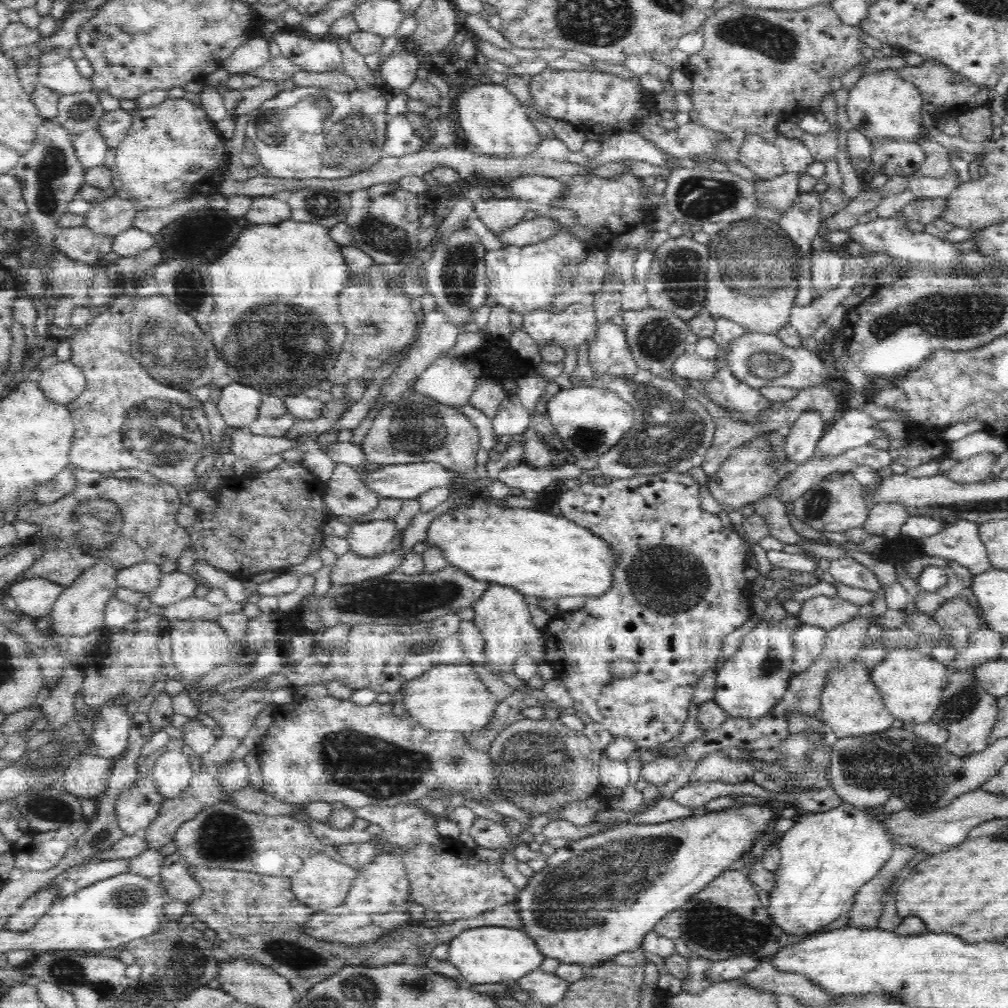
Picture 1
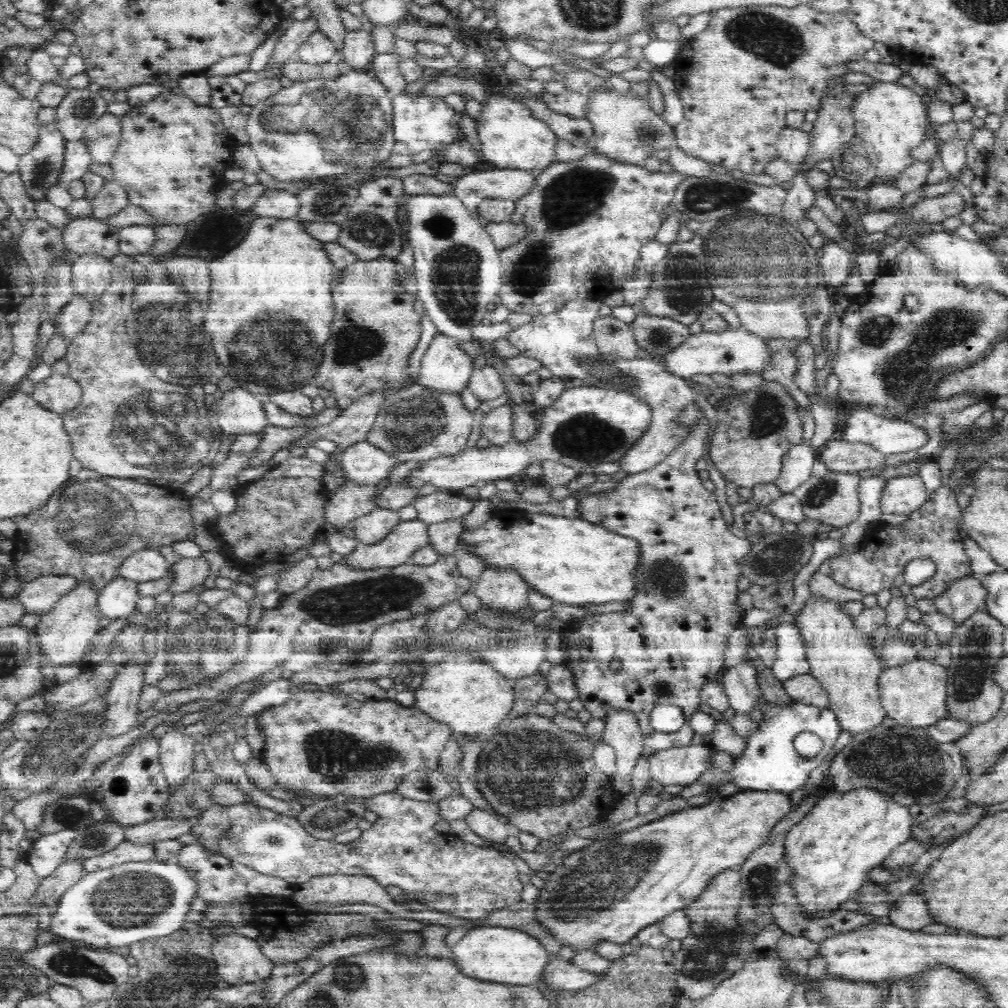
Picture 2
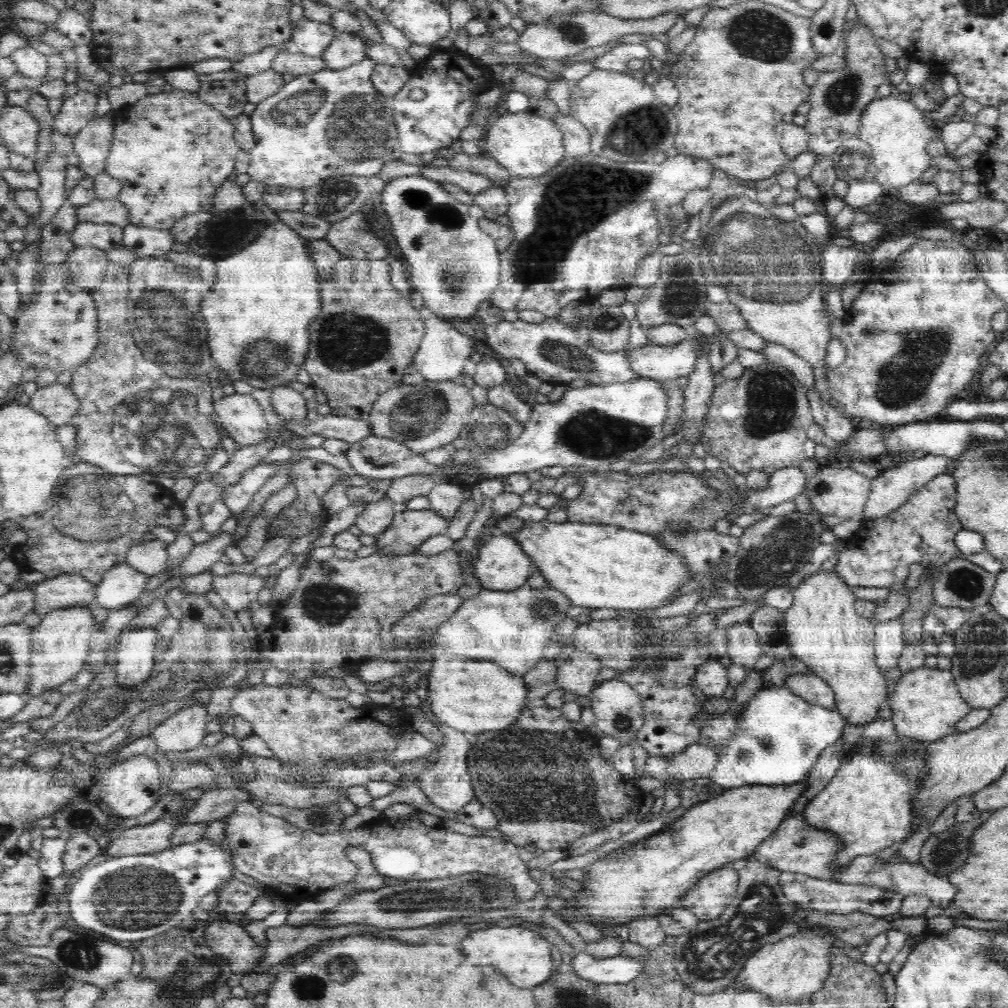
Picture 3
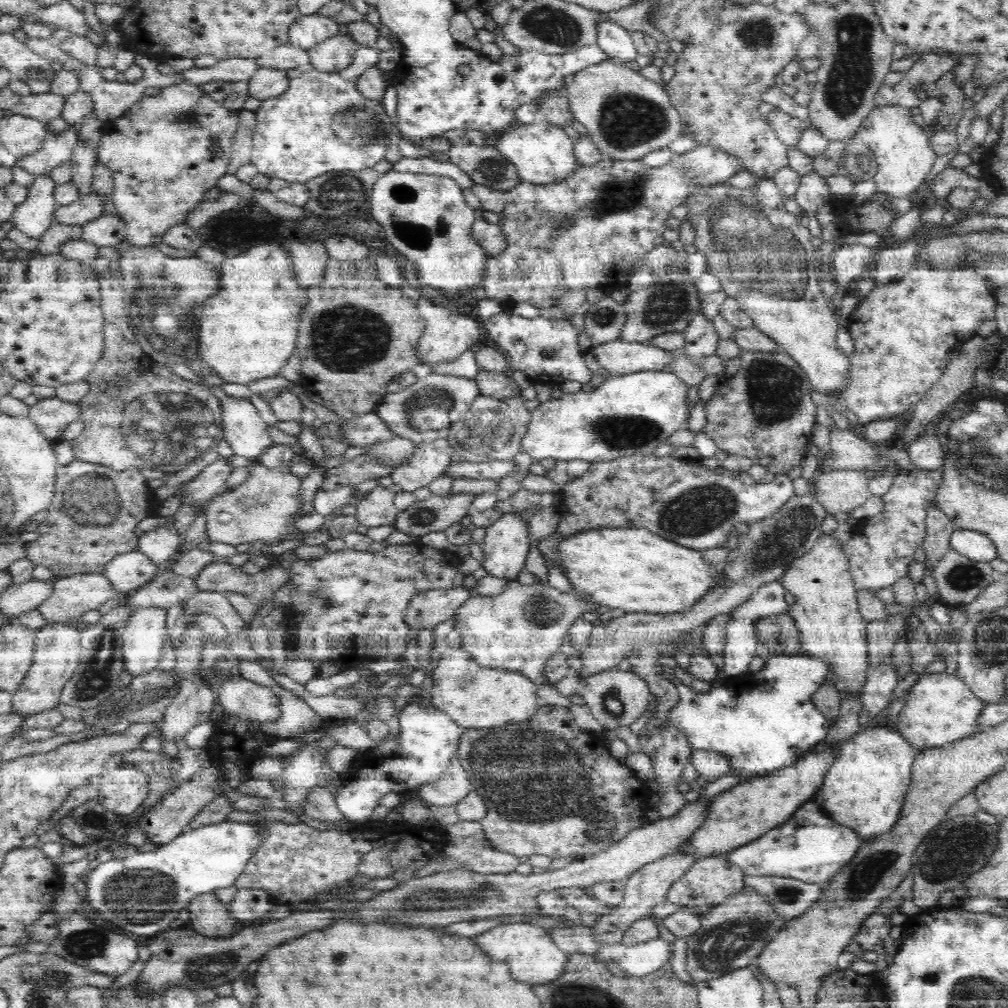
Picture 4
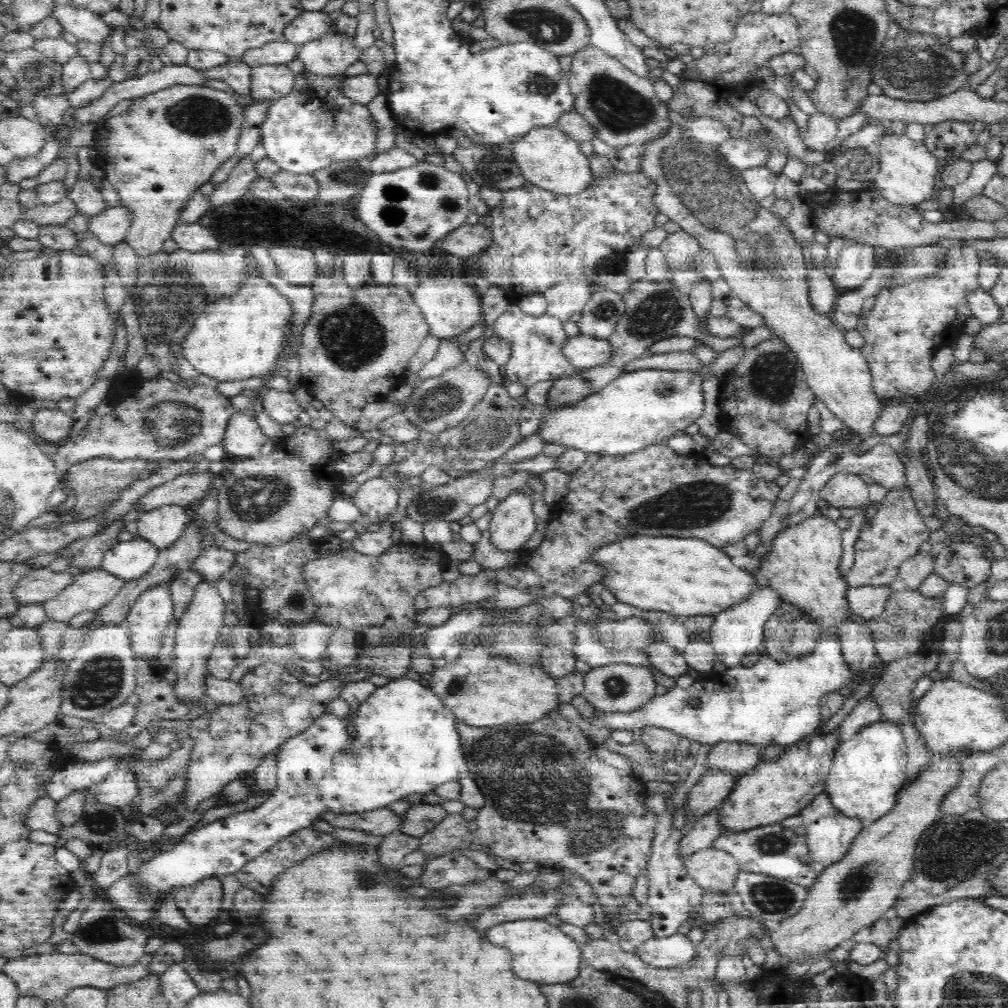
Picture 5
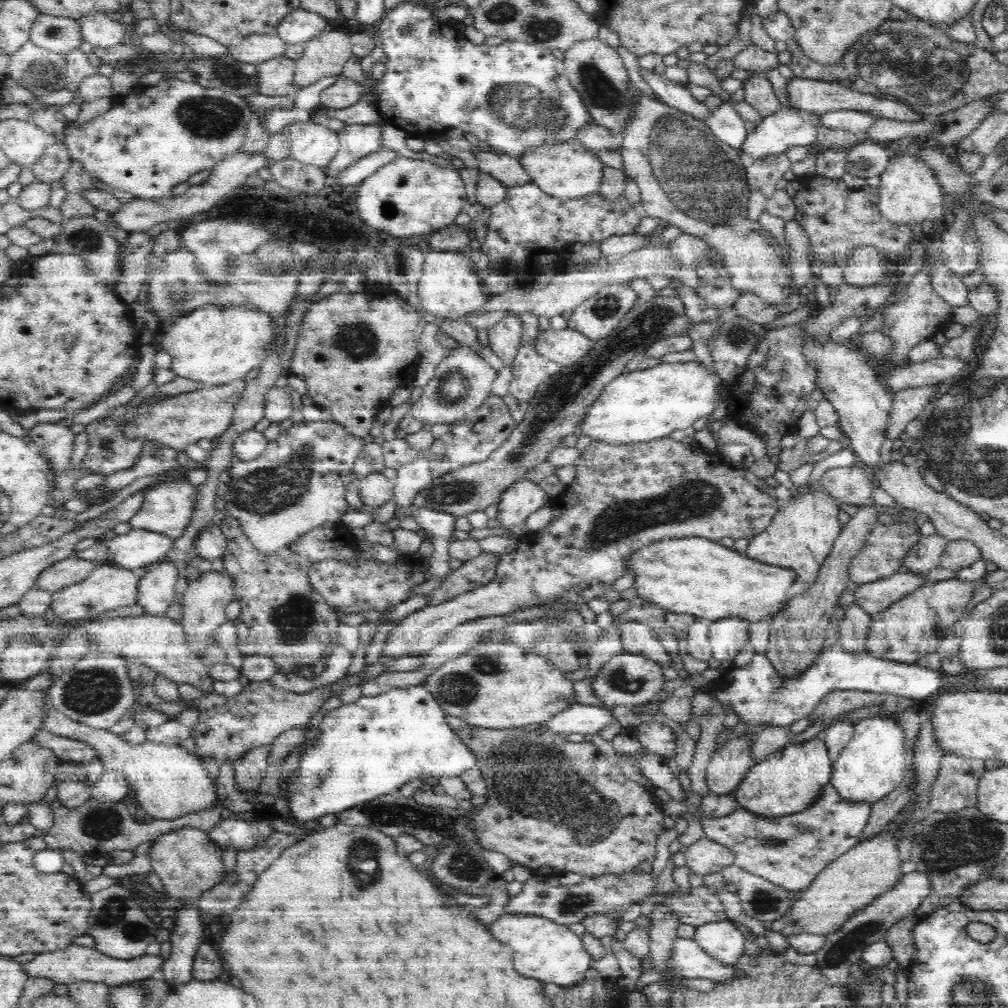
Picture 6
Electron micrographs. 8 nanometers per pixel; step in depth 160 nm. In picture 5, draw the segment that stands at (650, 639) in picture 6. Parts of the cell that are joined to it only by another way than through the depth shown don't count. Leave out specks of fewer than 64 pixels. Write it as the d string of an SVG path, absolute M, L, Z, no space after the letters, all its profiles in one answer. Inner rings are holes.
M658 641L650 643L642 650L647 654L649 666L660 670L666 676L678 678L682 674L687 674L689 664L686 662L686 652L679 652L669 643Z

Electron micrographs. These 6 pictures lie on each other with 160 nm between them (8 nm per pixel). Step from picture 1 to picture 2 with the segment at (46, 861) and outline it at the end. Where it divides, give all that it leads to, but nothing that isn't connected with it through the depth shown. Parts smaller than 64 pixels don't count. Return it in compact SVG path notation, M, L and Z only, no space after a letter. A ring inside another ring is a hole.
M71 829L43 835L34 841L33 847L24 854L25 858L38 877L47 878L66 859L70 844L78 836L79 833Z

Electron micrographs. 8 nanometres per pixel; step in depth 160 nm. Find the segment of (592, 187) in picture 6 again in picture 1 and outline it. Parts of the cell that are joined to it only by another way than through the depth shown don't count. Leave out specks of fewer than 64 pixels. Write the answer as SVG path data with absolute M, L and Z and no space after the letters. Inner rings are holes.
M482 81L482 86L468 90L460 102L458 126L466 132L470 147L481 154L492 156L533 156L542 141L542 136L532 124L529 109L525 108L503 84Z

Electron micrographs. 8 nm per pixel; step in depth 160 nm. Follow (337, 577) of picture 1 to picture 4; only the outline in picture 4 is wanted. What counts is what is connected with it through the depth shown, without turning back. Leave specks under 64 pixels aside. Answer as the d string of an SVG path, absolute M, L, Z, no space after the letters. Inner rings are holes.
M457 493L432 495L424 500L416 499L411 506L399 513L394 522L396 530L413 536L429 532L446 531L451 524L459 522L468 514L474 494Z

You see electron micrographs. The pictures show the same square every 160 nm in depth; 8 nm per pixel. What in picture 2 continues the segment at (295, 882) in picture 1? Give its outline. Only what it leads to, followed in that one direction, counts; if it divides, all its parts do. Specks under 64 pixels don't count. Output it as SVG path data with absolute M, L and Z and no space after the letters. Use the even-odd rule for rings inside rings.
M344 873L317 874L316 877L312 877L310 880L304 882L304 884L296 887L292 899L297 903L297 906L304 907L305 910L357 902L381 906L392 914L394 914L394 908L396 908L396 904L390 900L390 895L387 894L385 888L378 884L376 880L368 876L348 875Z

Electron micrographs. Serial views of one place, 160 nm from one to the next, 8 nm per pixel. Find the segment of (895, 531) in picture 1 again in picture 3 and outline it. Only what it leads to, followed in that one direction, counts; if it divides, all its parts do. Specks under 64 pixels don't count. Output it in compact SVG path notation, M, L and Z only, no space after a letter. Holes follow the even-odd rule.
M926 453L920 458L907 461L900 467L881 471L880 475L872 480L872 490L868 502L861 512L863 518L865 518L864 520L886 516L889 512L902 506L913 492L916 492L924 484L928 484L932 478L936 478L940 474L945 474L948 466L951 464L950 460L951 458L948 456Z

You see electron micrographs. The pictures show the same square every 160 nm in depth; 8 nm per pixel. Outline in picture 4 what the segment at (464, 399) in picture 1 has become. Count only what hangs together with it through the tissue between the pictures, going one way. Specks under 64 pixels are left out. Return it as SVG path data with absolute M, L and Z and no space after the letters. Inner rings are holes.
M420 297L417 300L417 313L425 320L425 332L419 339L418 354L420 364L431 370L436 364L450 364L462 352L469 351L480 336L480 319L470 313L460 313L436 304L432 299Z

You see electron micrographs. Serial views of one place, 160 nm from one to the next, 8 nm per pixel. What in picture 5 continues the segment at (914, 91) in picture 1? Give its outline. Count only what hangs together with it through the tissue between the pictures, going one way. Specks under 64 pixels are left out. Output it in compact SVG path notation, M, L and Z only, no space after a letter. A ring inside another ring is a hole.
M884 136L880 138L879 173L875 176L875 186L886 200L900 206L917 205L930 200L936 188L936 176L940 175L938 158L925 144L912 142L908 136Z

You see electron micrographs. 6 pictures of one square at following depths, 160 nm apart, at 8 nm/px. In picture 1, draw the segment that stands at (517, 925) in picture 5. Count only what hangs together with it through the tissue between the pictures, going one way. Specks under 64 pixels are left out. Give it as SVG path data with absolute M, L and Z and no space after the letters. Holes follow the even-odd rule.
M483 926L461 932L448 944L448 961L456 964L464 980L464 985L492 984L509 980L518 980L529 972L538 969L544 961L537 948L536 941L524 930L502 926Z

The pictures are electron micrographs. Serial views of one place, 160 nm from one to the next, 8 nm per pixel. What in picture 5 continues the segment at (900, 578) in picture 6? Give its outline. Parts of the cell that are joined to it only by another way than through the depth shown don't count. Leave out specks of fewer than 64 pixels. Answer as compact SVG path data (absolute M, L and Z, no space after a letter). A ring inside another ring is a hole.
M890 585L886 587L850 587L847 590L847 599L852 612L868 622L884 613L889 594L892 592Z

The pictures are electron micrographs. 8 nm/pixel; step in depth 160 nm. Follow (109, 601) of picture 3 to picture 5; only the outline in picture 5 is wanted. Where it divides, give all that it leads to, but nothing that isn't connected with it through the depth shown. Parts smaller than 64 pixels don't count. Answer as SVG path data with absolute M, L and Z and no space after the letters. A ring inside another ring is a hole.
M136 536L110 548L103 556L101 568L118 579L131 582L140 579L155 566L160 550L152 546L146 539Z

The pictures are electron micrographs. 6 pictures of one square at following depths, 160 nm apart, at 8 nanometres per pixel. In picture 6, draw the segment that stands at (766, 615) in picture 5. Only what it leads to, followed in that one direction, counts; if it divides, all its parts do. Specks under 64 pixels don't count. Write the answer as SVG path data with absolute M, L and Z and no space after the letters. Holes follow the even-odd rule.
M721 619L708 626L713 657L731 663L742 646L750 641L750 623L742 619Z

